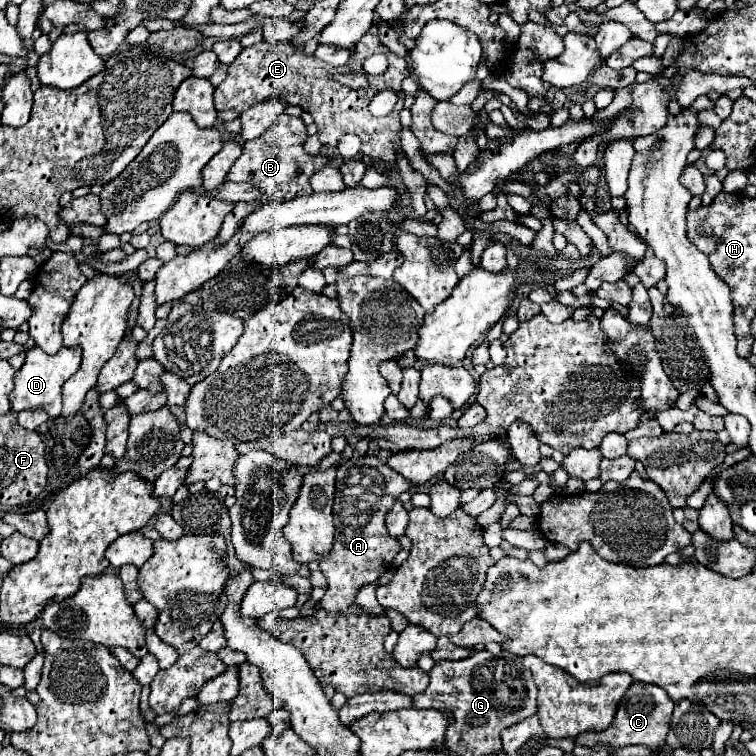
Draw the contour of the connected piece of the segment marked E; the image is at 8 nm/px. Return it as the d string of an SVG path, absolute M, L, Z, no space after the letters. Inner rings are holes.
M367 32L359 44L355 44L355 58L351 58L345 66L331 68L331 65L317 59L306 56L302 50L298 50L291 42L271 44L265 38L257 42L251 48L243 48L237 60L229 66L227 78L215 88L215 108L217 112L233 110L237 114L251 108L251 104L257 104L259 100L287 100L289 106L299 106L305 112L309 112L319 126L319 140L327 148L335 148L341 136L345 134L357 134L361 138L361 152L373 160L383 162L395 162L401 154L401 122L399 112L403 110L403 90L401 80L409 76L409 64L405 58L395 56L389 48L385 48L377 34ZM373 54L385 54L389 60L389 68L381 76L371 76L369 86L365 90L351 90L347 86L341 86L339 82L331 80L329 76L333 72L363 72L363 62ZM393 88L399 96L397 106L391 114L385 118L375 118L367 110L371 98L375 96L375 90Z

